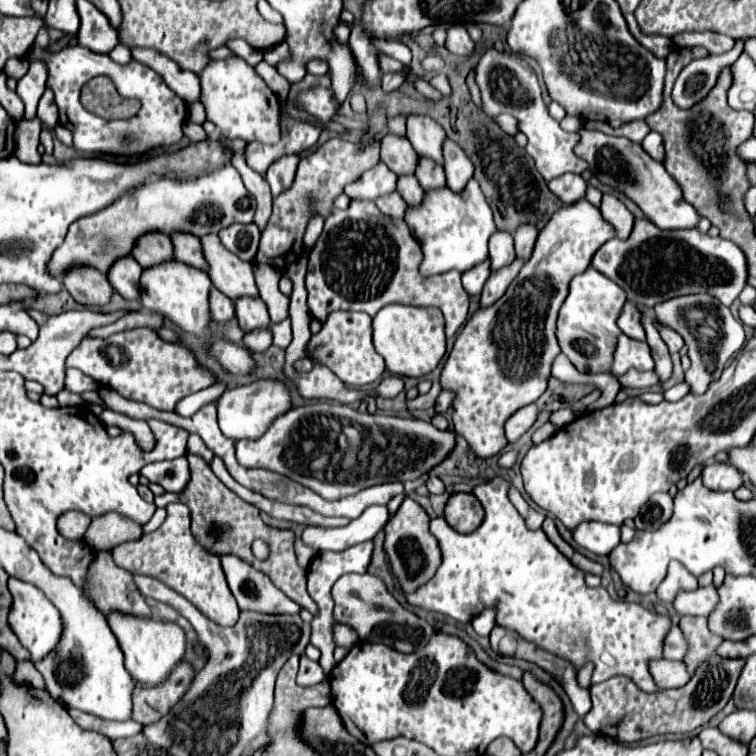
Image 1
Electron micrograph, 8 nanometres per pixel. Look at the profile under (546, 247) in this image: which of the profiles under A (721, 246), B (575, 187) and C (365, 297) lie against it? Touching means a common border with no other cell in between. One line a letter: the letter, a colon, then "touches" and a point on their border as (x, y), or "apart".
A: touches (598, 248)
B: touches (572, 203)
C: touches (463, 326)

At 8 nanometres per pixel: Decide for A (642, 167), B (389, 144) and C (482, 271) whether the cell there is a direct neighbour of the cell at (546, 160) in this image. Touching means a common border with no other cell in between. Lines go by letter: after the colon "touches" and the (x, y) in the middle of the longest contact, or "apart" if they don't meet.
A: touches (577, 154)
B: apart
C: apart

